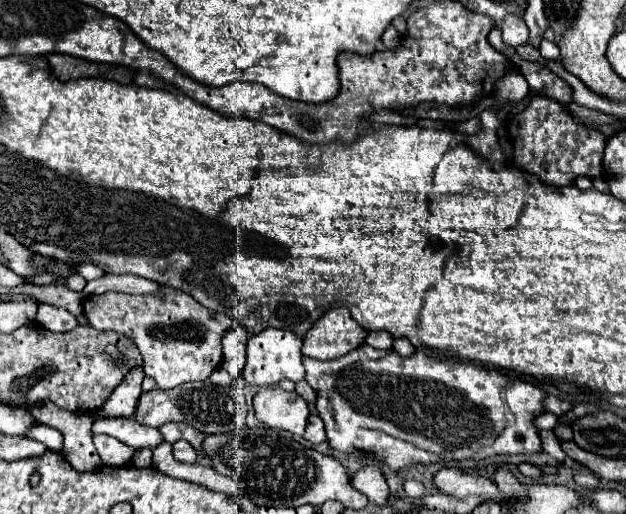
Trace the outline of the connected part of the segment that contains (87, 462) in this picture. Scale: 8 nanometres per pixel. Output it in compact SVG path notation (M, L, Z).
M40 403L28 407L28 411L44 425L50 425L58 429L64 437L62 455L76 471L96 471L102 467L102 461L96 453L96 447L92 443L92 423L94 419L90 415L76 415L68 413L54 403Z

